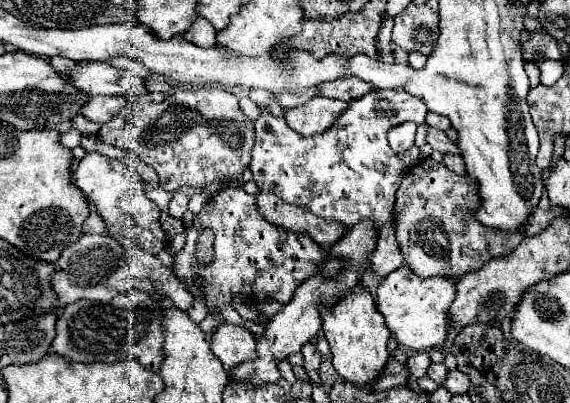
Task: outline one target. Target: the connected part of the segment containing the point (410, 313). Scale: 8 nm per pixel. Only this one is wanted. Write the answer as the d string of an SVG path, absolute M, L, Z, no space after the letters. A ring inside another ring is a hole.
M402 265L396 271L392 271L390 275L386 275L386 279L378 285L376 295L378 295L376 297L378 311L384 315L386 325L390 327L398 345L406 345L406 347L416 349L416 351L430 351L430 349L436 349L436 347L444 345L444 341L448 339L448 333L452 329L452 319L448 317L448 309L450 309L452 297L456 297L456 279L454 277L422 279L422 277L416 277L412 273L412 269L408 269L408 265Z

